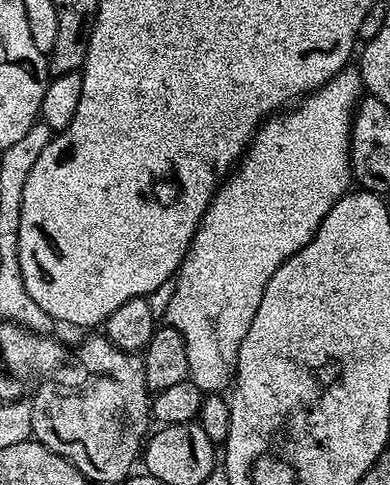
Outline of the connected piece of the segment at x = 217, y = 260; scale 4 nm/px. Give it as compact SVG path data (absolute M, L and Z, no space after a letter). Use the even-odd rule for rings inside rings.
M352 66L342 69L334 79L308 93L295 106L265 120L256 129L239 164L217 188L190 250L180 264L174 280L176 289L168 300L166 320L167 327L178 330L186 342L188 375L201 393L220 394L233 387L238 350L242 338L246 338L246 330L250 330L250 322L254 322L254 310L258 310L258 302L262 302L266 282L274 278L274 270L278 270L282 262L314 238L322 218L326 218L329 210L349 191L353 179L348 142L352 138L352 113L361 99L359 71Z

